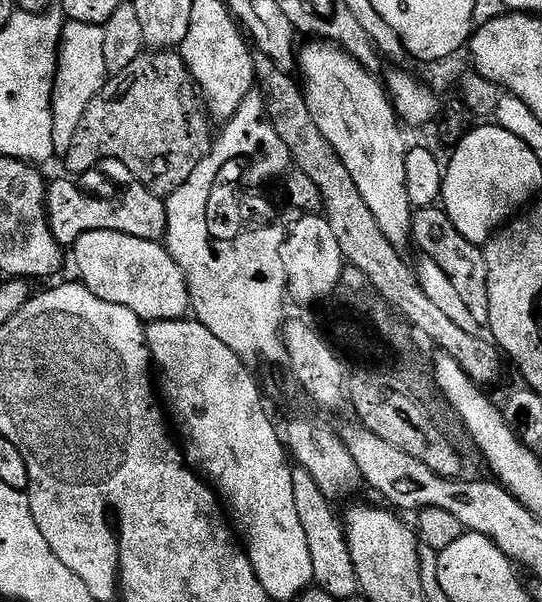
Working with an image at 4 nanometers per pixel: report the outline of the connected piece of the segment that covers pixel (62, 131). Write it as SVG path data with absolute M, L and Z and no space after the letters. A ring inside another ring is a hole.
M68 20L64 33L60 35L60 54L56 57L56 81L52 91L52 117L54 118L54 153L57 157L67 156L74 134L78 134L78 122L86 114L86 106L110 79L106 66L106 54L102 54L104 30L99 24L87 24Z

